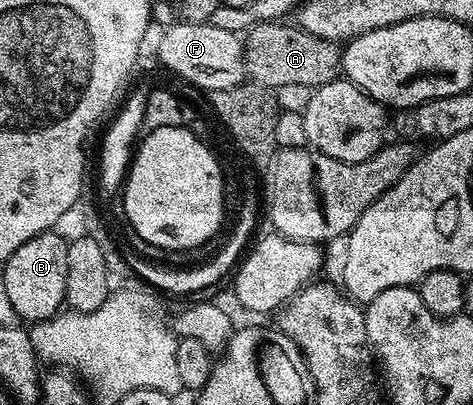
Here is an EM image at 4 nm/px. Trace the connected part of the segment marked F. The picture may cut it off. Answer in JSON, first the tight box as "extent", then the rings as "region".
{"extent":[157,21,245,93],"region":[[[208,21],[177,23],[167,28],[157,43],[157,55],[167,70],[209,93],[233,88],[245,77],[244,44],[240,36],[234,31],[219,29]]]}

